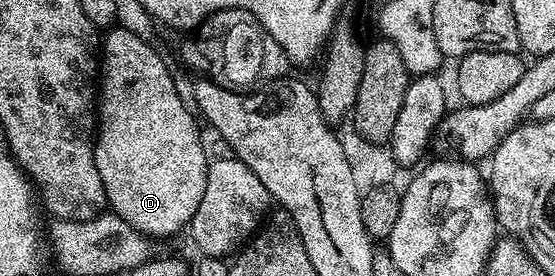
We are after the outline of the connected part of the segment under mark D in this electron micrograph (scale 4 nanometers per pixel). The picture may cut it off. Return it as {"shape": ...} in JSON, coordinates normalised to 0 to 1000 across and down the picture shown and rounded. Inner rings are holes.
{"shape":[[[207,91],[189,116],[180,141],[180,355],[173,373],[173,500],[169,511],[169,580],[173,616],[180,627],[180,656],[187,656],[187,699],[196,761],[204,775],[214,779],[231,815],[238,815],[265,859],[277,851],[314,851],[321,833],[341,826],[348,797],[348,775],[359,754],[360,728],[366,725],[369,685],[371,620],[375,601],[375,565],[364,536],[364,489],[357,478],[359,435],[351,406],[328,362],[328,344],[321,333],[321,315],[314,304],[314,286],[306,275],[306,243],[292,217],[292,199],[263,141],[254,141],[241,112],[232,112],[222,91]]]}

